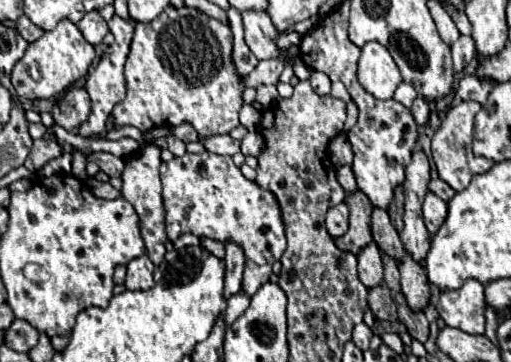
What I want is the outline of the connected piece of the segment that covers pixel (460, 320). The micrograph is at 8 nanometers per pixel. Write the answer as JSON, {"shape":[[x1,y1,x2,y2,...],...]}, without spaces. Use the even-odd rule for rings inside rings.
{"shape":[[469,279,461,289,443,291,437,303,437,311,449,327,471,335,485,333,485,309,483,285,475,279]]}

